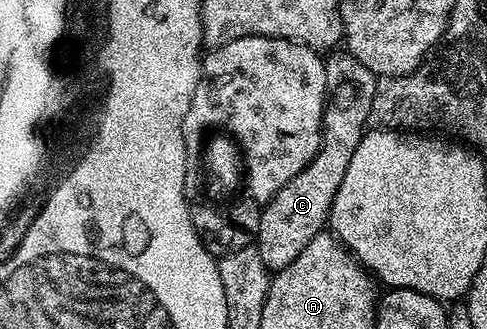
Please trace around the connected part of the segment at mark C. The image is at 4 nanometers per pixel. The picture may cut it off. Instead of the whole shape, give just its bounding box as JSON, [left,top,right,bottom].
[257,53,377,273]

